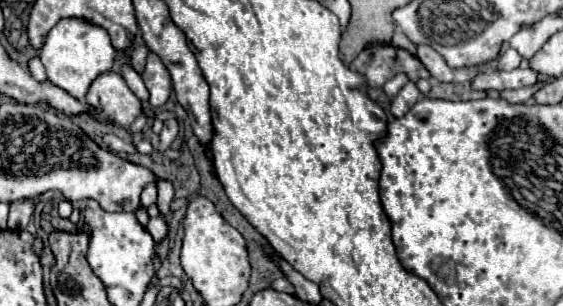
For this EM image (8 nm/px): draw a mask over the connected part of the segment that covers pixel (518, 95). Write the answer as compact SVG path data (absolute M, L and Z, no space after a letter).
M537 80L535 84L525 86L525 88L519 88L519 90L503 90L501 92L501 98L505 98L511 104L523 104L523 102L529 102L533 98L533 94L537 90L541 90L541 88L545 88L545 86L547 86L545 80Z

